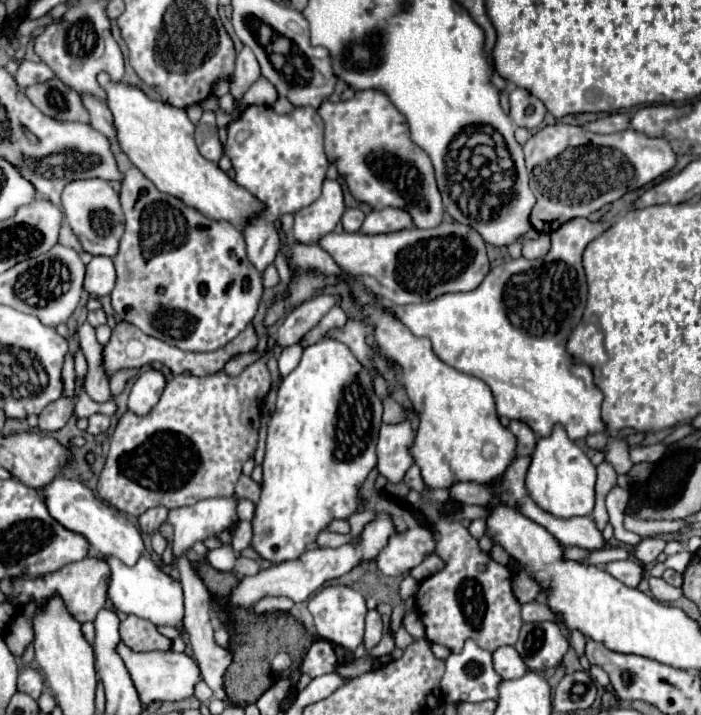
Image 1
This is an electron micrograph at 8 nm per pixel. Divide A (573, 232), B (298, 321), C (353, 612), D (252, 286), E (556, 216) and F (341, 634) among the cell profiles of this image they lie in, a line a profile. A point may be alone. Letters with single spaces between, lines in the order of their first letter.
A
B
C F
D
E

